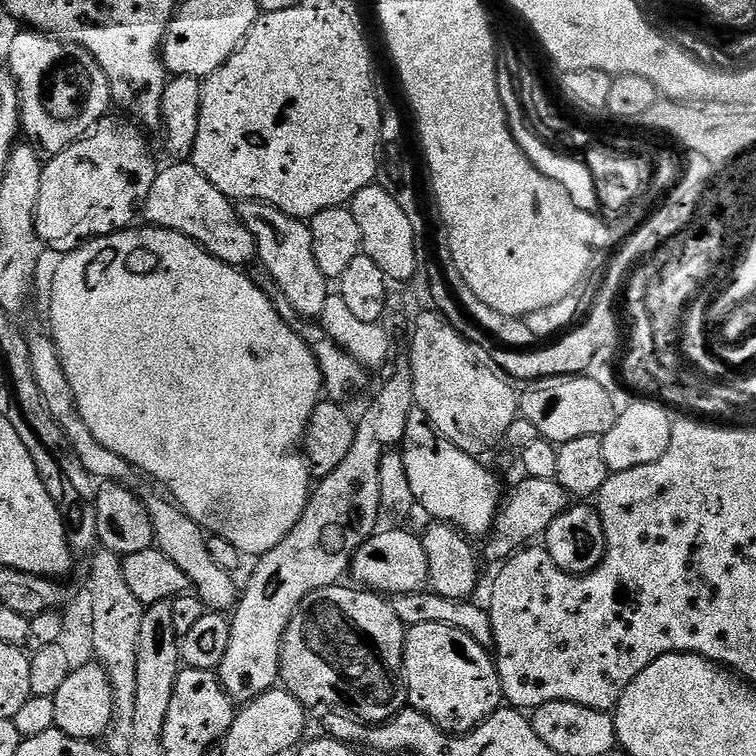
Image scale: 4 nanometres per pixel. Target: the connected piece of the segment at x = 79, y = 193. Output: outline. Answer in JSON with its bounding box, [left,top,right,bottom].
[35,117,158,250]

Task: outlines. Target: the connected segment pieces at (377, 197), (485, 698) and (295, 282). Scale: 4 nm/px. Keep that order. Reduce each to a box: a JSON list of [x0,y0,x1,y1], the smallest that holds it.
[[350,182,418,281],[404,624,502,736],[239,200,330,318]]

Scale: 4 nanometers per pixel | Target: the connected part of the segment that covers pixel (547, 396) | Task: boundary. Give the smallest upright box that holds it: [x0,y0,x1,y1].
[518,374,616,446]

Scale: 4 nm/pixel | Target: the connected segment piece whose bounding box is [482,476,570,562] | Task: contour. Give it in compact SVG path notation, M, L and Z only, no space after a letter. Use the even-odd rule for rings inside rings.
M524 476L521 484L512 493L503 497L500 510L496 513L496 522L492 525L490 535L487 537L482 556L485 561L497 560L503 562L517 550L535 538L543 537L544 531L558 518L558 514L565 512L570 507L568 491L557 480L550 478L530 478ZM528 540L528 541L527 541ZM485 556L485 557L484 557Z

